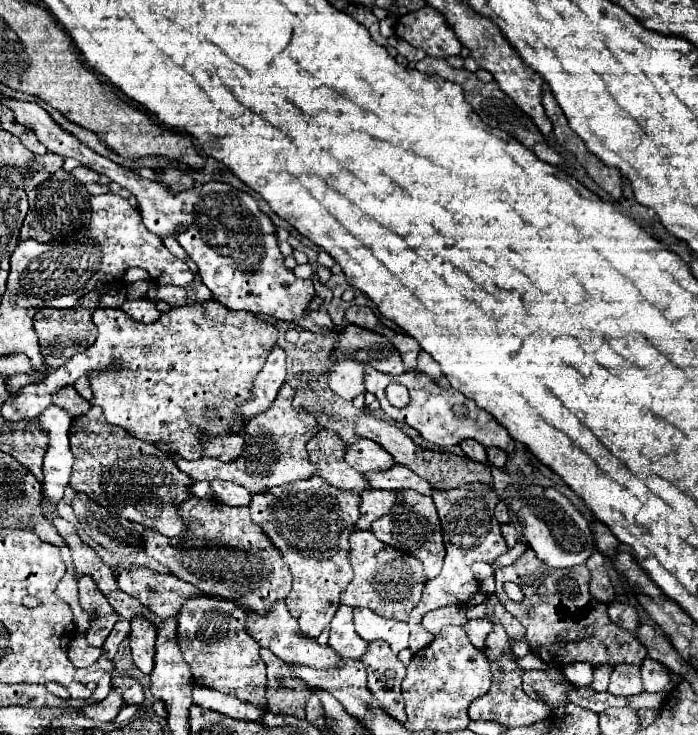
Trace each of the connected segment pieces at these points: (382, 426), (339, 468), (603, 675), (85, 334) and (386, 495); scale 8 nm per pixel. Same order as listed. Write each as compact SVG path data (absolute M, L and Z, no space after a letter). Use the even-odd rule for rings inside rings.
M365 408L365 414L361 414L355 420L355 432L361 438L369 438L377 444L381 444L393 458L397 464L407 466L409 470L413 470L417 476L425 478L431 482L433 490L455 490L457 486L467 486L467 484L493 484L493 476L491 476L491 468L489 464L481 464L481 462L473 462L467 456L457 456L457 454L445 454L445 452L431 452L431 450L423 450L419 446L415 446L411 442L411 438L399 430L399 426L395 424L385 424L385 420L373 418L369 416L369 410Z
M321 428L319 434L307 442L309 462L315 468L313 476L325 478L325 482L339 490L365 492L369 490L369 482L365 482L365 476L345 462L345 446L349 446L349 442L345 442L337 432Z
M593 666L593 682L589 684L589 688L593 688L595 692L605 692L611 670L613 666Z
M93 290L93 292L87 292L85 296L81 296L77 300L77 306L73 306L69 310L57 310L57 308L37 310L37 314L33 316L33 328L39 336L41 354L49 368L63 366L73 354L85 350L87 346L91 346L95 342L97 330L93 326L91 316L93 316L93 310L97 308L97 300L99 300L99 290Z
M369 490L361 494L361 518L357 524L359 530L369 530L377 518L389 514L393 502L397 502L395 490Z

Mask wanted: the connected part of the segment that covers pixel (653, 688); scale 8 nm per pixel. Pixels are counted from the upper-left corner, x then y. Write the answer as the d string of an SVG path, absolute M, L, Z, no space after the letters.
M649 656L641 664L641 678L643 678L643 686L647 692L667 692L673 688L671 672L661 662Z

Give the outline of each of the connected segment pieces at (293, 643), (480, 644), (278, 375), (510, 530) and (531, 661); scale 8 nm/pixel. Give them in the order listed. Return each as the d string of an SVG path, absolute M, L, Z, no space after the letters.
M283 600L277 602L265 618L261 618L257 614L249 614L247 630L259 642L259 646L269 648L277 658L291 662L291 664L305 664L305 666L311 666L317 670L331 670L333 666L341 666L341 662L345 662L329 644L319 644L315 638L301 634L297 620L287 612Z
M483 618L483 620L469 620L465 626L465 632L467 632L467 636L469 636L469 640L477 646L477 648L485 648L485 638L487 638L487 634L493 628L493 622L489 622L487 618Z
M277 344L269 352L271 356L265 360L263 370L253 380L253 400L241 406L241 418L235 420L233 432L239 432L243 428L243 420L249 422L253 416L265 412L285 382L285 350Z
M501 524L501 532L503 532L503 538L507 542L509 548L513 548L517 542L519 542L519 532L517 532L517 526L515 524Z
M529 652L529 654L523 656L523 658L517 658L517 664L524 670L545 670L548 667L548 664L541 662L541 658L537 658L537 654L533 654L533 652Z

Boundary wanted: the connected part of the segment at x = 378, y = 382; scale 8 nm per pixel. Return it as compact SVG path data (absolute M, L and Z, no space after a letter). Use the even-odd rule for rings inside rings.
M367 364L363 368L365 368L365 388L367 388L367 392L371 392L371 394L377 396L377 400L381 402L381 410L385 412L385 416L391 418L391 420L395 420L395 422L403 422L403 424L415 428L425 442L435 444L439 448L447 448L447 446L459 444L463 438L473 438L473 440L477 440L483 446L497 446L497 448L501 448L505 452L513 452L515 450L515 442L509 436L509 432L489 412L481 410L473 400L465 398L461 392L457 392L453 388L445 390L437 382L433 382L427 374L417 372L417 370L403 372L401 376L389 376L389 374L381 374L381 372L373 370ZM391 382L399 382L399 384L405 384L409 388L411 402L405 408L395 408L385 398L385 388ZM455 404L465 404L469 408L469 416L467 418L457 418L453 414L453 410L451 410Z

